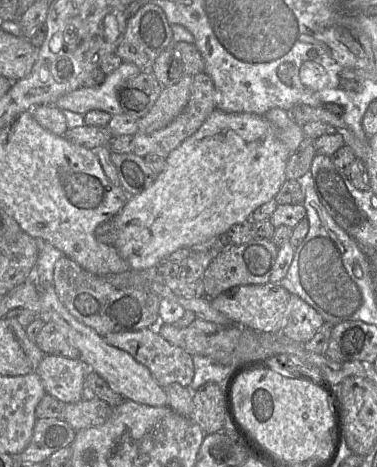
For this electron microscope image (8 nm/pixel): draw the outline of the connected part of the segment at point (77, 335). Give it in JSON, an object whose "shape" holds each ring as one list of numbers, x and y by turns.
{"shape":[[54,284,41,288,41,307,37,317,57,325,70,345,79,351,80,359,89,371,103,378,112,390,139,404,167,406,164,388,157,383,148,368,137,362,129,353,109,345,93,328,77,320,60,301]]}

